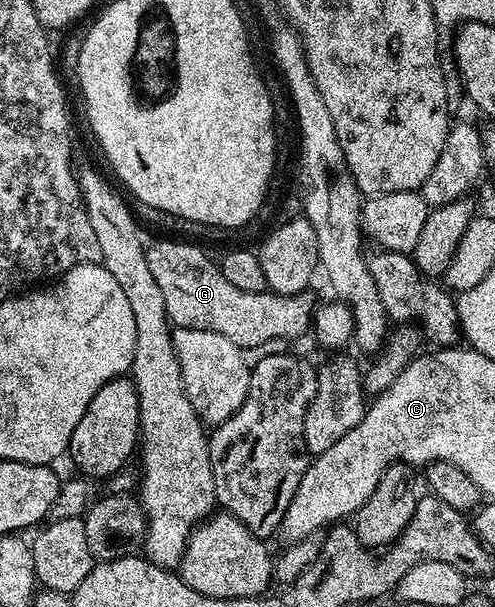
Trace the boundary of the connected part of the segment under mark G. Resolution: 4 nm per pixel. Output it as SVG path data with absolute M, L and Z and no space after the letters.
M163 239L146 248L149 269L153 278L161 288L161 297L165 297L167 318L175 327L196 327L213 333L221 333L221 337L229 337L233 345L246 349L253 345L265 345L265 341L282 339L299 339L312 330L312 318L317 308L317 301L311 293L301 295L277 295L274 291L261 293L245 293L245 289L236 289L230 281L225 281L218 262L210 259L199 247L191 243L174 243L171 239Z

